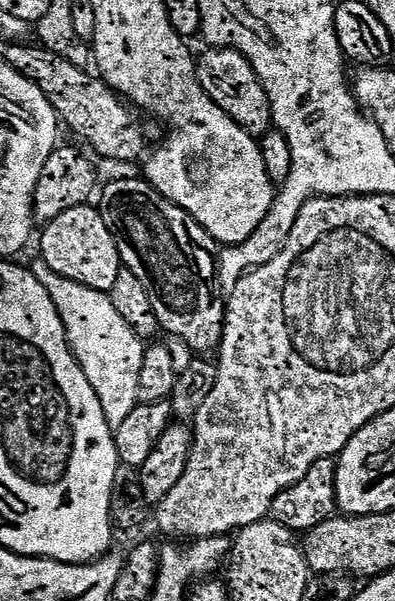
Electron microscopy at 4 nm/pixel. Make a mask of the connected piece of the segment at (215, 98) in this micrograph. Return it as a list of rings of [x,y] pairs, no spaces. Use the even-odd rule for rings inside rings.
[[[210,47],[203,55],[197,56],[196,62],[198,80],[202,82],[203,89],[216,105],[220,105],[220,109],[224,109],[224,113],[228,113],[228,117],[235,119],[246,131],[254,127],[255,137],[262,137],[266,130],[271,130],[272,116],[266,91],[259,83],[257,73],[241,53],[230,47]],[[246,119],[250,119],[250,123],[246,123]],[[254,119],[258,119],[258,123],[254,123]]]

